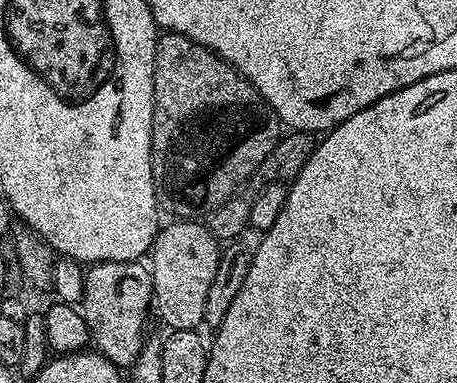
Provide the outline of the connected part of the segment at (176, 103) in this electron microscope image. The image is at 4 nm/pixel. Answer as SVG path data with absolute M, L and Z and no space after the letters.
M164 32L155 42L155 74L153 75L153 87L155 88L155 106L153 107L153 123L151 124L151 166L153 167L153 183L155 184L155 200L158 208L164 214L172 213L170 216L175 219L199 219L204 215L210 215L221 203L235 196L244 188L248 180L254 178L255 172L261 167L261 163L275 149L276 143L281 140L281 122L278 113L271 108L267 102L247 81L246 76L239 70L221 59L211 49L207 49L201 43L189 39L180 33Z

